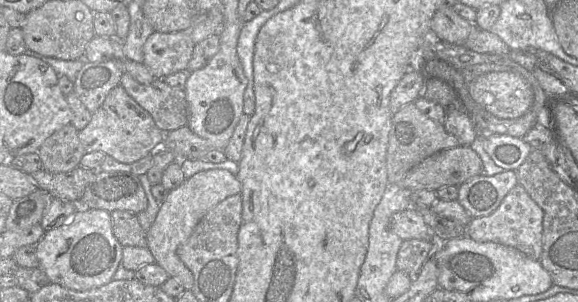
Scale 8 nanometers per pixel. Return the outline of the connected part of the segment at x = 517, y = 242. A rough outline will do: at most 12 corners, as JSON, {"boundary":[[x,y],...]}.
{"boundary":[[516,185],[467,236],[542,253],[544,212]]}

